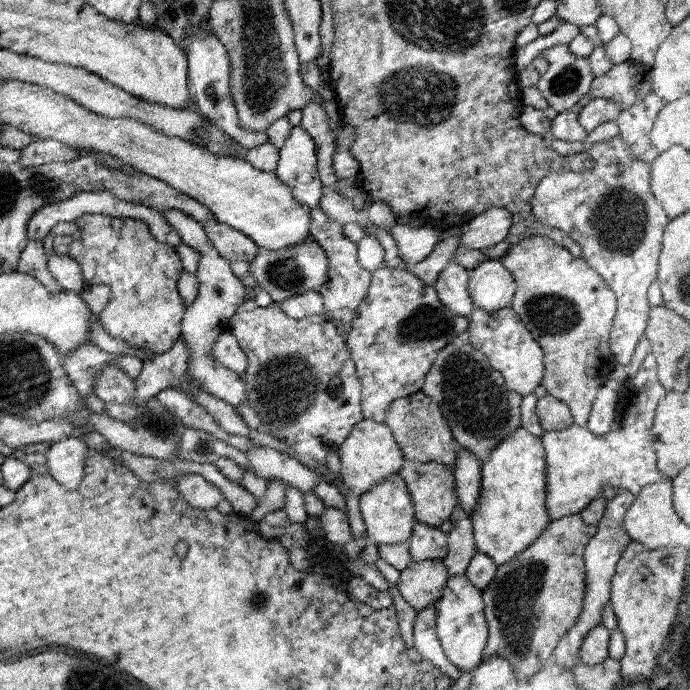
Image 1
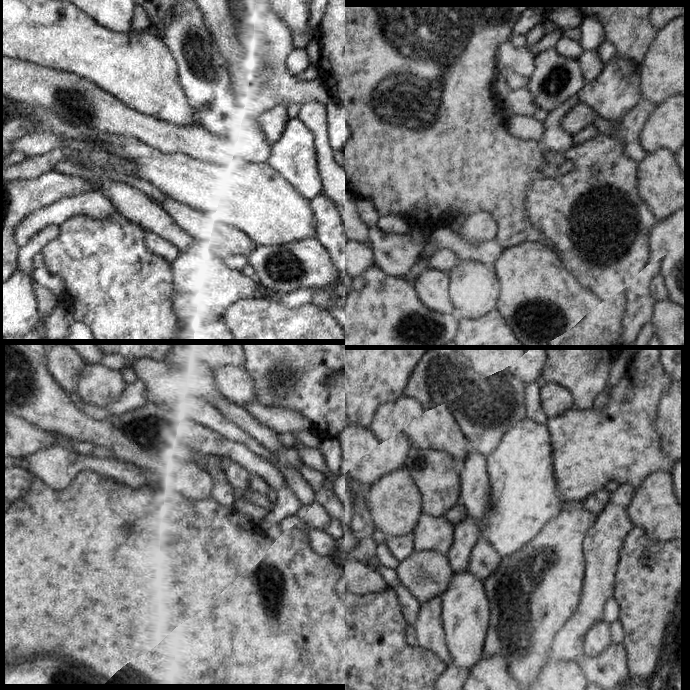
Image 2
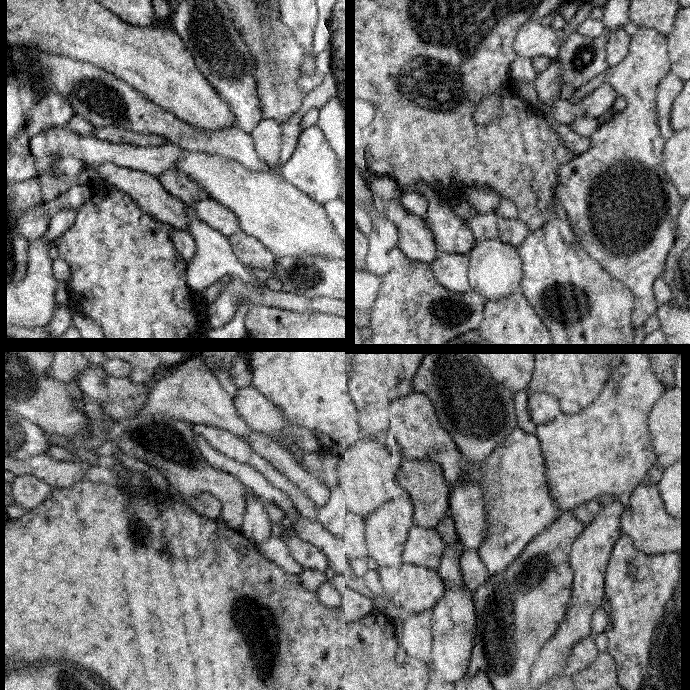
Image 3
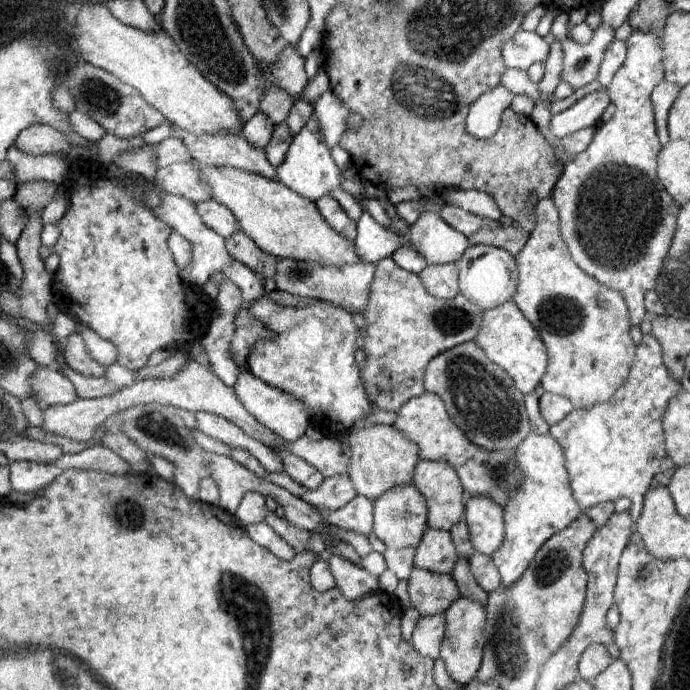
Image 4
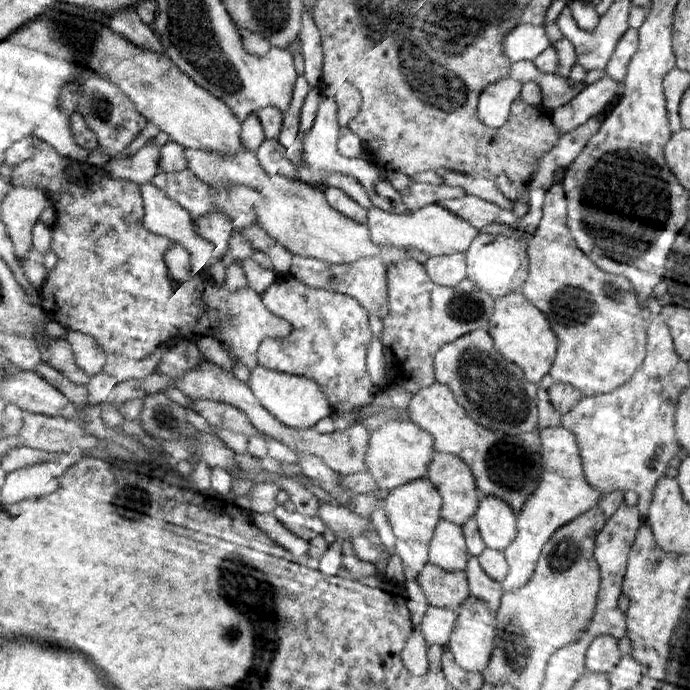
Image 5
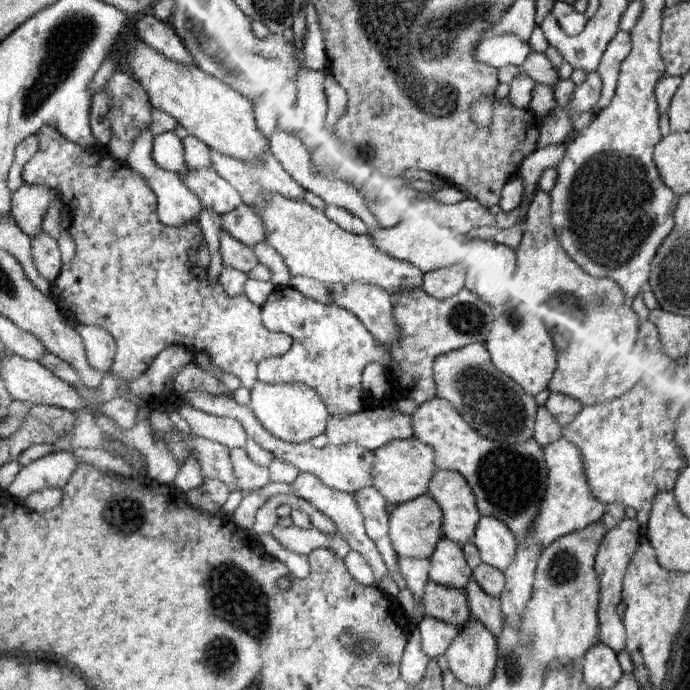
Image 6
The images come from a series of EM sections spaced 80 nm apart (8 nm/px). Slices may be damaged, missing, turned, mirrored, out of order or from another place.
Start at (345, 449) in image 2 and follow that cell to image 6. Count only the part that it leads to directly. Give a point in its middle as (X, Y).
(401, 470)

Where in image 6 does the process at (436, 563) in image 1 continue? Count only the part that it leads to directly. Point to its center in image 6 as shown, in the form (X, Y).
(450, 605)

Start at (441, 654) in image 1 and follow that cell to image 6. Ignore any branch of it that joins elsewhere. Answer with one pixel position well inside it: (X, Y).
(436, 636)

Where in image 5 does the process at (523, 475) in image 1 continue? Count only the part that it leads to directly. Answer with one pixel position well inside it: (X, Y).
(562, 494)

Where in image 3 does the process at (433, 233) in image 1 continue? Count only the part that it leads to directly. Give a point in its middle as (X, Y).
(418, 242)

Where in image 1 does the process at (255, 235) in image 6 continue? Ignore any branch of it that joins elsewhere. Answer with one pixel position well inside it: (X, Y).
(8, 195)

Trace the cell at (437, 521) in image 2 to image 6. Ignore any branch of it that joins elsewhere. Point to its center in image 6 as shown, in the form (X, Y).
(447, 566)

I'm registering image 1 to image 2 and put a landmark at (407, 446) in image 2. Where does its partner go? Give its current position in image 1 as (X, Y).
(405, 458)

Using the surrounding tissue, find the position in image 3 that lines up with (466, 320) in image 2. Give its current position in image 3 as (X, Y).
(489, 304)

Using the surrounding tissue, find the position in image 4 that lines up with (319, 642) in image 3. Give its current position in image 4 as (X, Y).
(313, 627)

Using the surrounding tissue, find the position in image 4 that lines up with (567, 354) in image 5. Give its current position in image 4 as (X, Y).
(559, 364)

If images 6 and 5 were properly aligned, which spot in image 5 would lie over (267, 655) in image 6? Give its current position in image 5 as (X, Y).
(270, 641)

